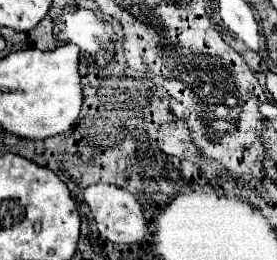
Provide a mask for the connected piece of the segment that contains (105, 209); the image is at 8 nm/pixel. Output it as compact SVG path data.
M92 184L84 190L84 202L90 206L96 228L106 240L114 244L136 244L146 236L148 228L146 228L142 208L130 192L112 184Z

